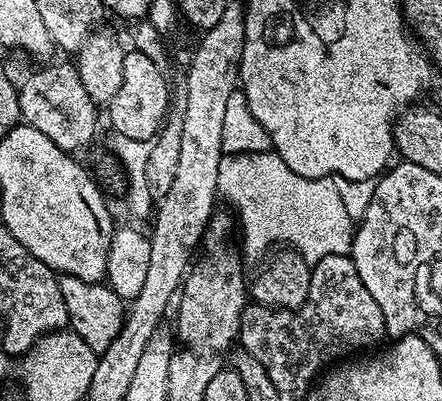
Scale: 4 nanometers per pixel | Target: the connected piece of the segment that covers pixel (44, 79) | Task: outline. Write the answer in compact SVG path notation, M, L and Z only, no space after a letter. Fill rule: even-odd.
M75 63L48 64L45 68L38 69L24 85L21 83L18 91L23 123L34 126L34 130L42 130L42 134L46 134L46 138L50 138L50 142L54 142L54 146L58 146L63 152L76 154L79 153L79 148L84 148L91 142L92 135L96 132L98 105L90 98L90 94L86 94Z

